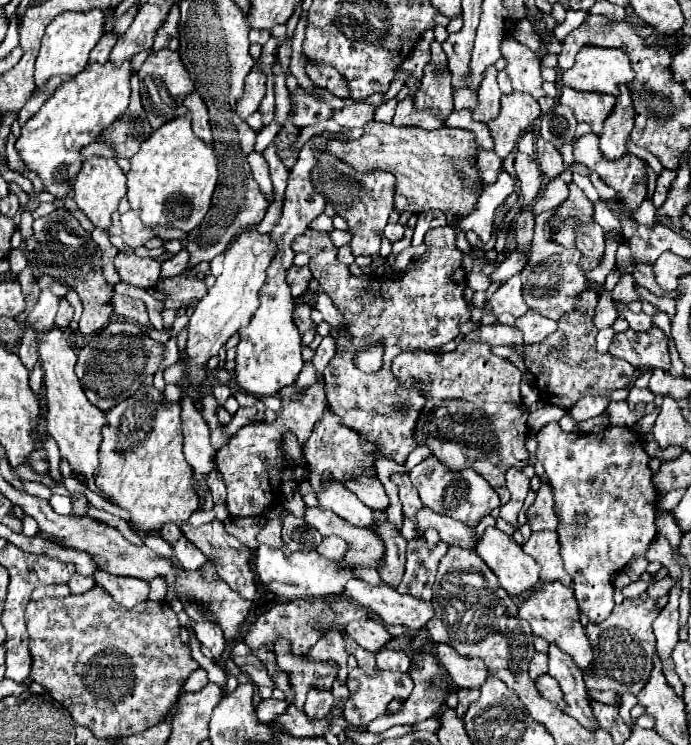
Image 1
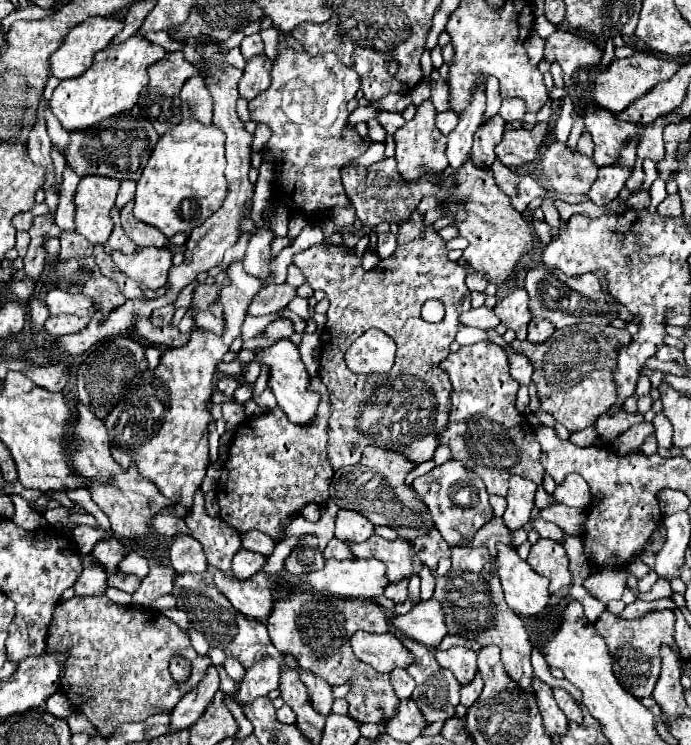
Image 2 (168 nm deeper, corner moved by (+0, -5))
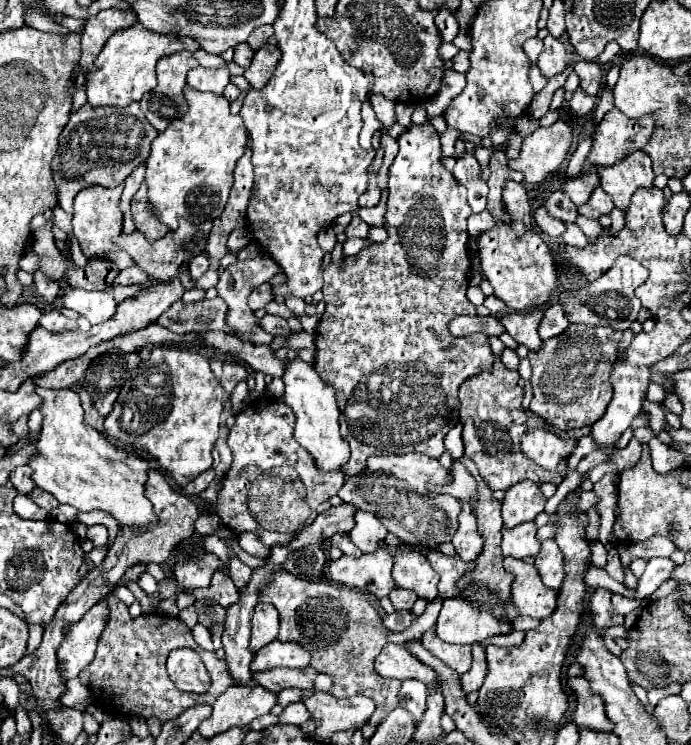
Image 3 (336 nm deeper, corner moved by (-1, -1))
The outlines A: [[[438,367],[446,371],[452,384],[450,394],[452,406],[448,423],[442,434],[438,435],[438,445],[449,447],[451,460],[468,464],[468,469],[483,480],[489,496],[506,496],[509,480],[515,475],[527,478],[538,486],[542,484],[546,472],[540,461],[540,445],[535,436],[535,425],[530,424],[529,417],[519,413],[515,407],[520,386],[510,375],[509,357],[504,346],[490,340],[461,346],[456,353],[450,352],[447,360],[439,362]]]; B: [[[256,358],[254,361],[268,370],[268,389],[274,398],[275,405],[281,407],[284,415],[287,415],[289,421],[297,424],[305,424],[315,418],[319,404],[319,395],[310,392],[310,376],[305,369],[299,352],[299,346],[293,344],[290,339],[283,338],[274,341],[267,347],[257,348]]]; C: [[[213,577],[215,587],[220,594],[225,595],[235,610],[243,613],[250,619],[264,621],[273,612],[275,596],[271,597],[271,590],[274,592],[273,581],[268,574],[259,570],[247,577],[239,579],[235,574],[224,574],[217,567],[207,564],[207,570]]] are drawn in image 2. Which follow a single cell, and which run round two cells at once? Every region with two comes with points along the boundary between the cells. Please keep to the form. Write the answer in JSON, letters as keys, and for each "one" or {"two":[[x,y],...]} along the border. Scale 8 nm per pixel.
{"A":"one","B":"one","C":"one"}

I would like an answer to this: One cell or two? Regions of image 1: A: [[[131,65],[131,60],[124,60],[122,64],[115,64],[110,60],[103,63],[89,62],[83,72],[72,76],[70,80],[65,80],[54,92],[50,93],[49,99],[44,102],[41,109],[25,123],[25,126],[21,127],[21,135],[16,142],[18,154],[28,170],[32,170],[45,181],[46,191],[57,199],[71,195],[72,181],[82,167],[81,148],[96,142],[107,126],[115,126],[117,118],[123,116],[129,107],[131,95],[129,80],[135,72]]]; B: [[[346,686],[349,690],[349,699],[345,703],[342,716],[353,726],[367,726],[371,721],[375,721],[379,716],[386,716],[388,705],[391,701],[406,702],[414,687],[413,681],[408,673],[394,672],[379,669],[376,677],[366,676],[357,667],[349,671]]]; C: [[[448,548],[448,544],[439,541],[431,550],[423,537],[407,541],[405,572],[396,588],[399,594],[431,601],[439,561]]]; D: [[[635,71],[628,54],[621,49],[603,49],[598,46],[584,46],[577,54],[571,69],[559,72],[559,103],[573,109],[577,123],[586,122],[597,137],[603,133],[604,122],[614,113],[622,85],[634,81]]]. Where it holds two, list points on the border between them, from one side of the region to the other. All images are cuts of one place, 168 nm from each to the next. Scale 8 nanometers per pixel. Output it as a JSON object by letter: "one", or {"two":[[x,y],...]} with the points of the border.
{"A":"one","B":"one","C":"one","D":{"two":[[560,86],[566,85],[584,92],[607,93],[615,97]]}}

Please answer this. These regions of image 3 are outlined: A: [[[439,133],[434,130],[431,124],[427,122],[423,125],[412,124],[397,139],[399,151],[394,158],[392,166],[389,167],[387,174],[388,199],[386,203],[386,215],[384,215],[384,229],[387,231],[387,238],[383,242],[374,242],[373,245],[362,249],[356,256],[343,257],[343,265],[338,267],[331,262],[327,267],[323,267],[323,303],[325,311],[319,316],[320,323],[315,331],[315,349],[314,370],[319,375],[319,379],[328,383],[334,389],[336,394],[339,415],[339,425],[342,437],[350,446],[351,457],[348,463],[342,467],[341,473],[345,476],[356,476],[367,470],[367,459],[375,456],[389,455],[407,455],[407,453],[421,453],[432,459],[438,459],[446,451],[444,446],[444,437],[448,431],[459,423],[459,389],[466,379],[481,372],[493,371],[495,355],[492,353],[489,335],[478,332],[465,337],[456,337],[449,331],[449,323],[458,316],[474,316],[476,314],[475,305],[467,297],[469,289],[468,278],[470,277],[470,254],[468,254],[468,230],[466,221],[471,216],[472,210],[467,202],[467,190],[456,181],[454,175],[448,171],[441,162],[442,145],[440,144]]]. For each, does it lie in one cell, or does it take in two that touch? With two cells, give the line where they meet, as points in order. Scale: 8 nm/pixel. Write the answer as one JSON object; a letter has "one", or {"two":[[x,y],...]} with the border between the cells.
{"A":"one"}

